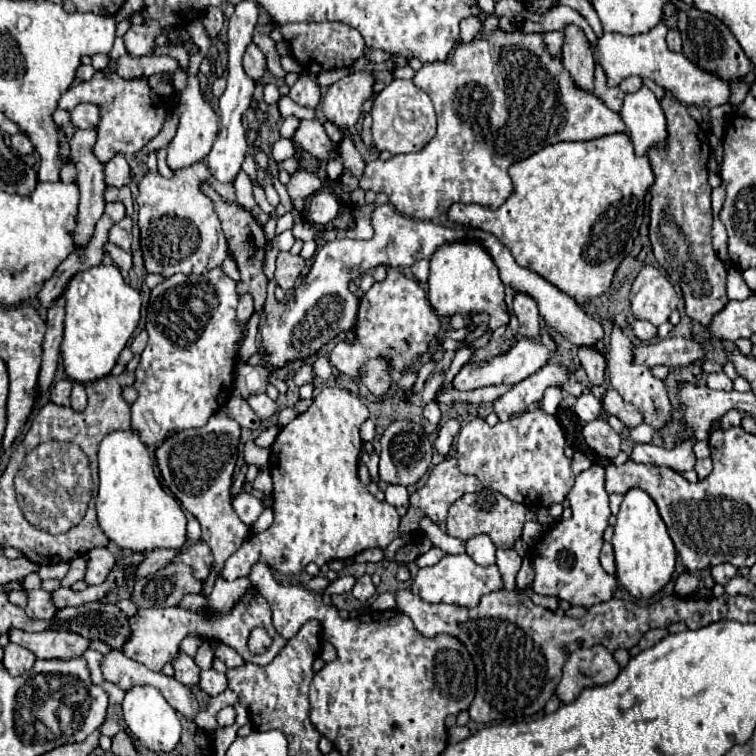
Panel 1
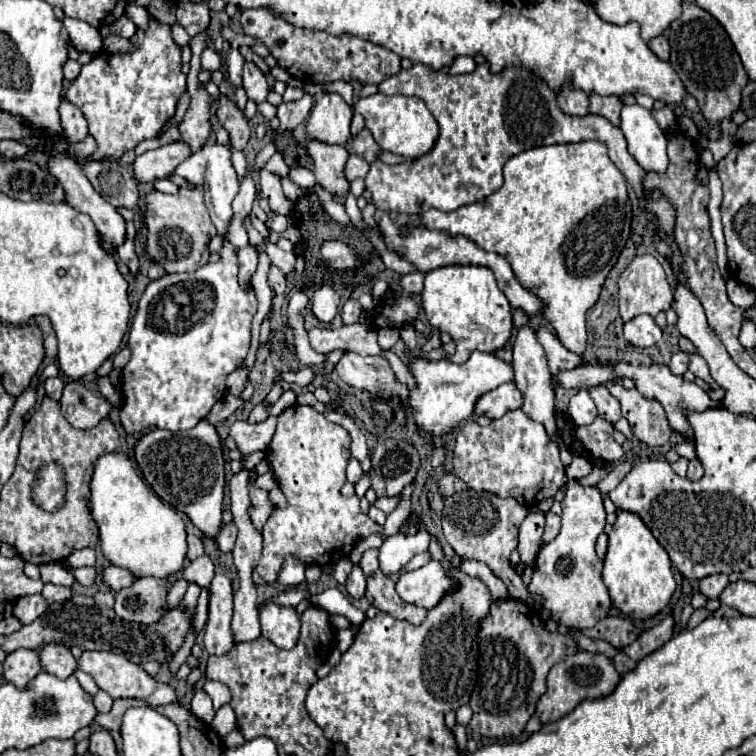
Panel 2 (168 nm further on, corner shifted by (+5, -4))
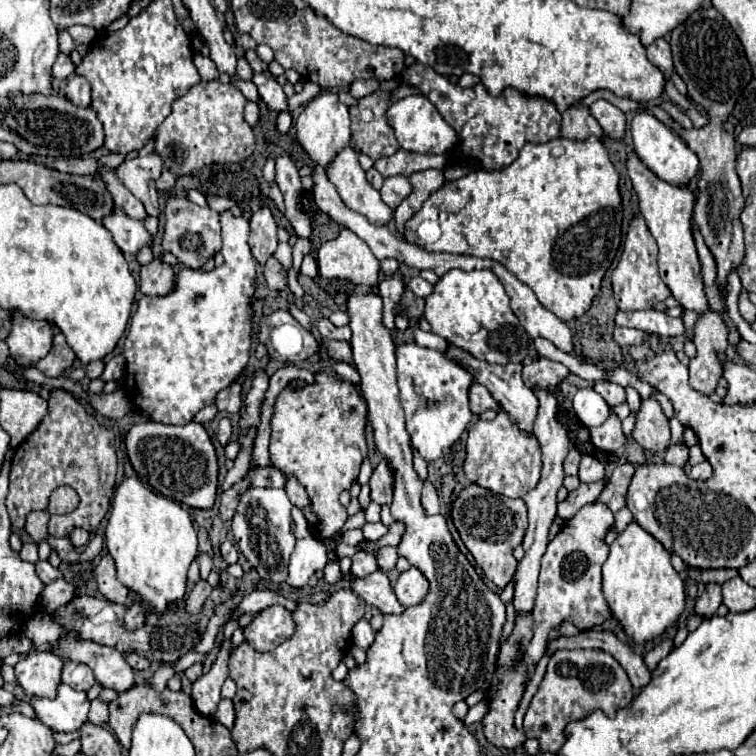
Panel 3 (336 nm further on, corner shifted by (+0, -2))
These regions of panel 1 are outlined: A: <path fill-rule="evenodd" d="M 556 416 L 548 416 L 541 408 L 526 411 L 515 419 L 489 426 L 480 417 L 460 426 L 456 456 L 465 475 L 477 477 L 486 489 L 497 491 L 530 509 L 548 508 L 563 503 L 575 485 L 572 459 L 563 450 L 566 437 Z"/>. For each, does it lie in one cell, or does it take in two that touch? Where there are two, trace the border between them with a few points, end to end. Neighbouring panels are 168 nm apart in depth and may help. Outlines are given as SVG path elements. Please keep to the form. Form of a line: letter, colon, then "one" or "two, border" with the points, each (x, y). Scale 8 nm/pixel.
A: one

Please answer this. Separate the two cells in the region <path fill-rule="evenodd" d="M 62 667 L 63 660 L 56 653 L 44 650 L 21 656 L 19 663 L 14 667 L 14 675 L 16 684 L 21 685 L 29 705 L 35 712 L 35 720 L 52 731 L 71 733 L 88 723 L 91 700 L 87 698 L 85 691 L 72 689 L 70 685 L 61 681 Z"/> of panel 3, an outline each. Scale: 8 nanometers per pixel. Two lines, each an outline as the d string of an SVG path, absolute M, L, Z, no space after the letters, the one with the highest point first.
M54 652L26 654L14 667L16 684L21 685L26 697L53 699L62 683L62 667L63 660Z
M66 683L59 684L53 699L32 696L27 700L35 712L35 720L52 731L71 733L88 723L91 700L85 691L72 689Z

